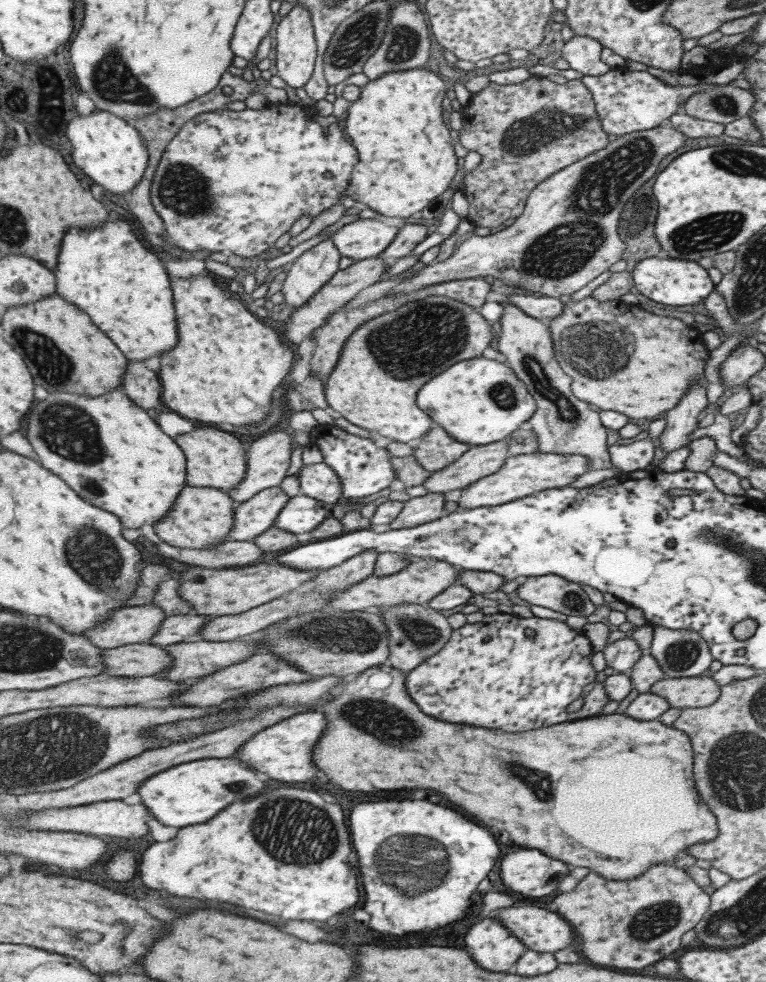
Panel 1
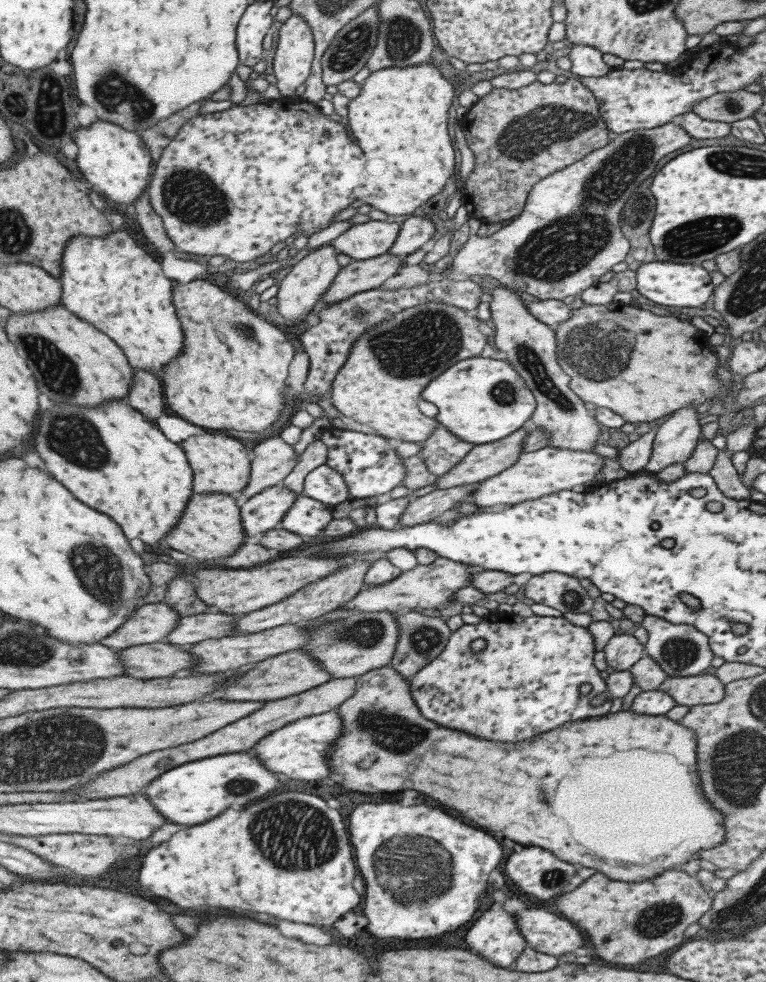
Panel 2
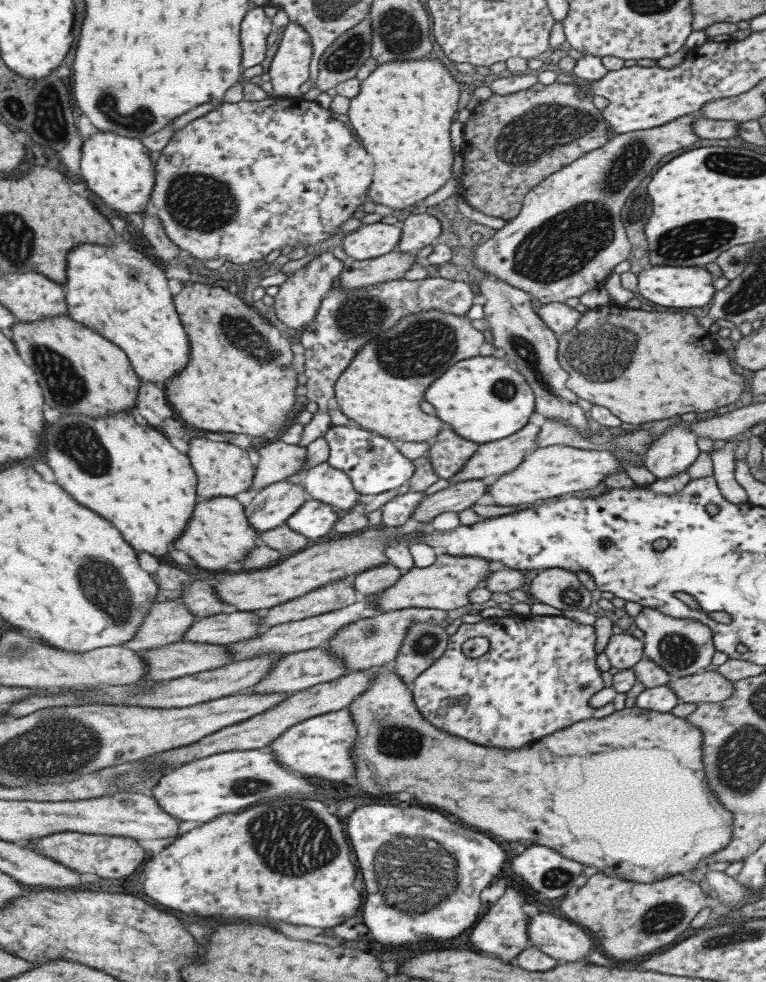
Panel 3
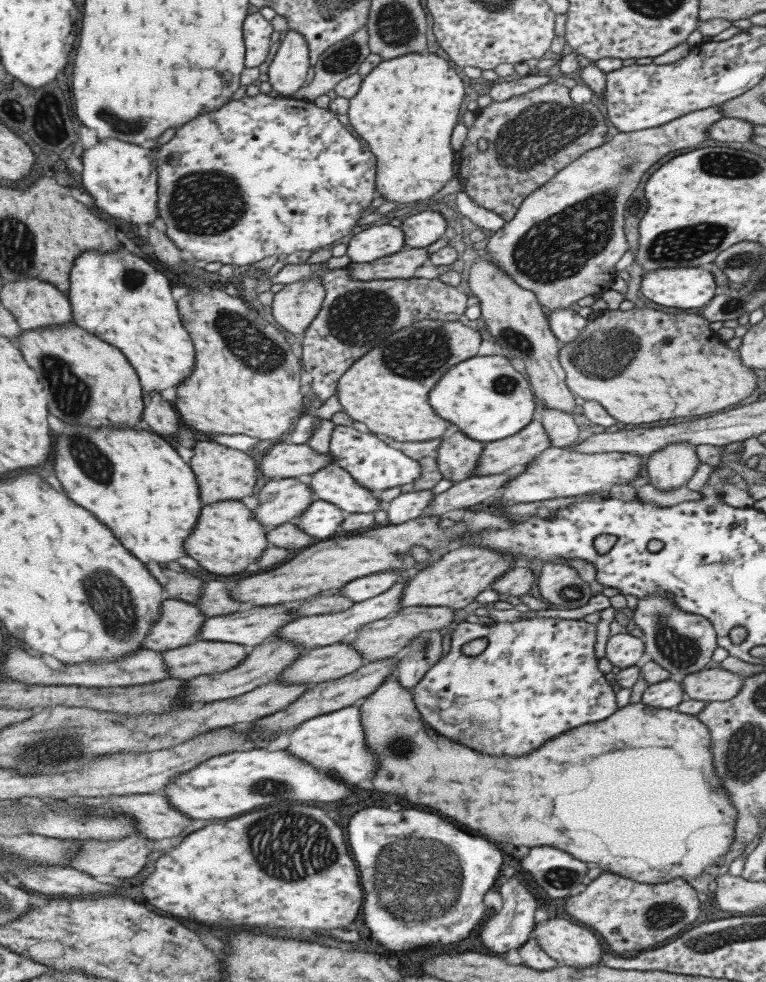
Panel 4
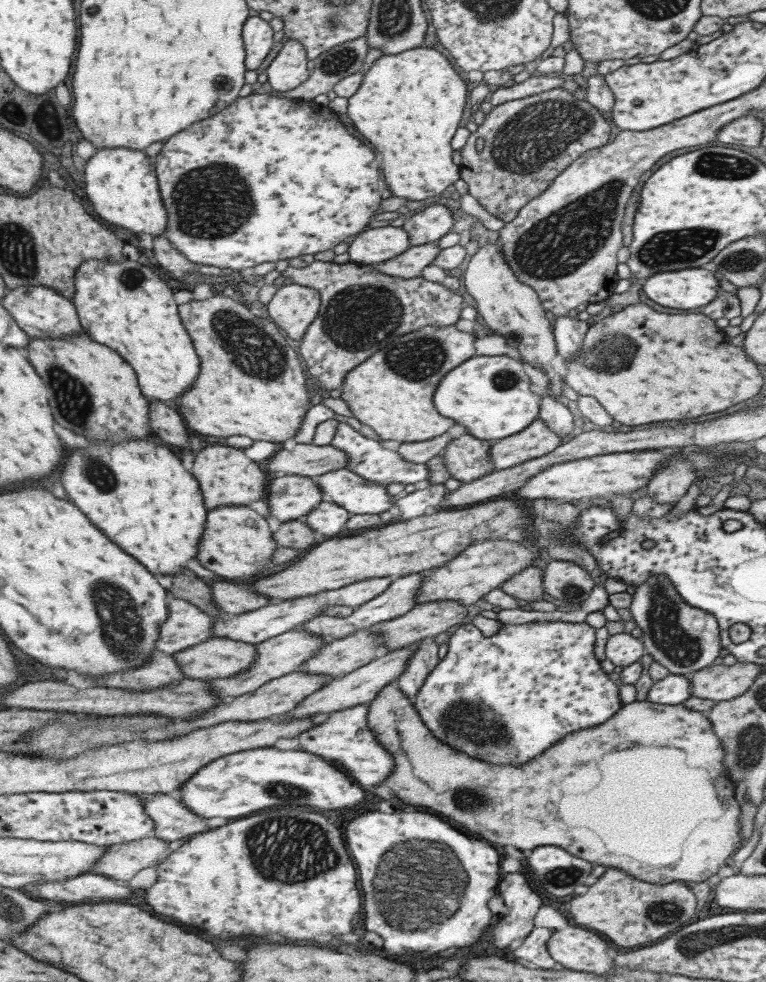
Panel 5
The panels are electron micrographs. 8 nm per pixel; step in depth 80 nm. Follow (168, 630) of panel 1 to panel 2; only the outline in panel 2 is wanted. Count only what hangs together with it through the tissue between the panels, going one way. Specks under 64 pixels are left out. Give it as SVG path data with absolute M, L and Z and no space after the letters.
M219 612L182 616L164 641L185 646L203 642L208 638L229 637L232 634L232 622L234 615Z

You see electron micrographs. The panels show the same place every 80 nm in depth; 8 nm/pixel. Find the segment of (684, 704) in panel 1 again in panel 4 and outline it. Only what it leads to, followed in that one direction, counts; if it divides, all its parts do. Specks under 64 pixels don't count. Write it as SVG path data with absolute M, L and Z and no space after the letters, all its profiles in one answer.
M721 667L698 670L679 678L683 699L701 702L729 701L741 690L745 676L732 673Z

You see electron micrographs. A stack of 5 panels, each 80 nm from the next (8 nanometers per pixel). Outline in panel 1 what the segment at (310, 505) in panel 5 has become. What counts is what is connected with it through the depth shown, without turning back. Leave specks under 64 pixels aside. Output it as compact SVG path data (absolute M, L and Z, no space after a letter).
M279 486L264 488L245 503L234 508L232 529L228 540L251 541L273 526L279 511L289 501Z

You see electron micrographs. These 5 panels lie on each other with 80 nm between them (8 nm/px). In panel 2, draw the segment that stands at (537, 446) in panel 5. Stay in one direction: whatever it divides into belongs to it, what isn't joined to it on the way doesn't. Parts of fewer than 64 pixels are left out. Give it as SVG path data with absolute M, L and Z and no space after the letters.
M527 423L505 438L472 445L461 462L443 476L437 477L431 485L437 489L473 485L503 472L515 464L516 458L522 453L522 442L532 429L533 426Z

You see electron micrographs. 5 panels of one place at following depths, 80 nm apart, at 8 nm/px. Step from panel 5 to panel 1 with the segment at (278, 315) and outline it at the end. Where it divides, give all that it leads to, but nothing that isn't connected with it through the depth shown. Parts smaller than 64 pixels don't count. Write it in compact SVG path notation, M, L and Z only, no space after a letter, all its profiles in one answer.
M327 238L327 240L320 241L316 246L303 252L294 260L291 268L285 270L286 277L280 290L283 295L283 303L287 304L287 308L294 310L309 301L309 298L315 295L329 281L329 278L337 272L340 258L342 258L341 254L335 249L331 238Z

